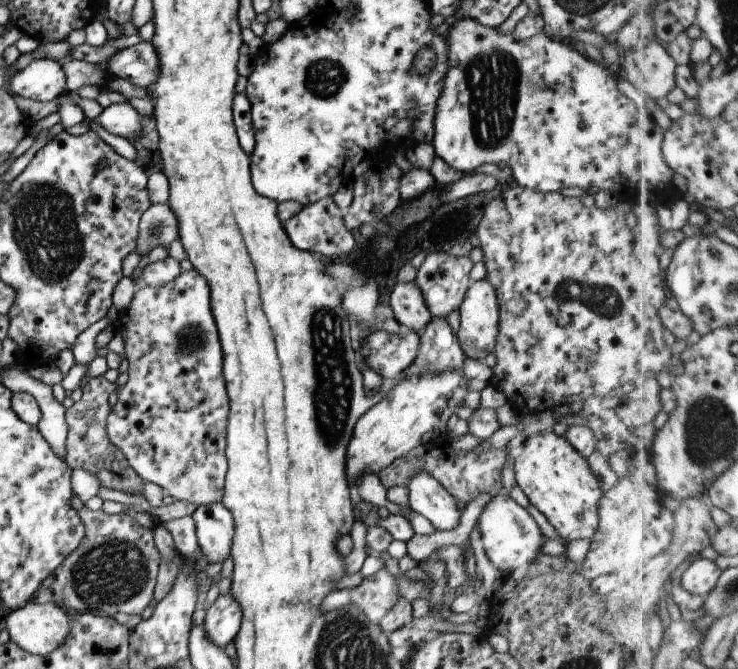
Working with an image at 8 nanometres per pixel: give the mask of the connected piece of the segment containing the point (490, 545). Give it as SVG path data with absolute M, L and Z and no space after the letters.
M504 492L483 506L476 524L487 560L498 570L507 573L530 564L541 553L539 547L545 542L533 518Z

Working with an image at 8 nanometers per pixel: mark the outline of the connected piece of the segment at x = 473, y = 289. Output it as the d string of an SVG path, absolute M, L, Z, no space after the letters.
M482 279L470 283L460 303L460 326L456 336L469 359L481 359L494 349L498 305L493 286Z

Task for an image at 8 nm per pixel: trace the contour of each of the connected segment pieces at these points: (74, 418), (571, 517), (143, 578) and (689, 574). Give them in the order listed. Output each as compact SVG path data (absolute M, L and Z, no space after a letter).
M99 376L89 379L87 384L77 391L73 405L69 406L65 414L67 433L64 460L71 471L80 469L95 476L101 487L139 495L144 481L128 466L122 453L111 445L106 436L106 419L110 412L109 394L115 387L115 384Z
M551 431L529 436L520 446L521 454L513 460L515 483L529 504L543 514L566 542L591 539L598 526L597 506L602 493L587 462L564 438Z
M83 506L77 515L84 527L83 539L62 564L43 580L33 600L37 603L54 603L69 613L89 611L107 617L117 613L139 615L152 600L160 560L152 540L153 529L139 526L126 512L109 515L101 509L91 511Z
M701 558L682 570L680 586L688 593L705 597L717 587L722 575L713 560Z

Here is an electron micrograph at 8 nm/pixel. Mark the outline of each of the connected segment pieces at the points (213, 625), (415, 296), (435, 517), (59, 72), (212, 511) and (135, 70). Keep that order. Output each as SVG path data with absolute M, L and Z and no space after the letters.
M229 590L227 594L218 595L215 598L215 601L207 608L201 625L204 627L207 639L223 649L227 643L234 640L241 620L241 608L232 598L232 592Z
M414 281L397 282L389 294L389 306L392 318L402 330L420 334L431 320L423 296Z
M424 471L409 480L406 504L411 511L423 516L437 531L449 531L458 526L460 513L456 502Z
M50 59L33 60L26 68L11 74L7 92L23 99L47 103L66 92L66 79L61 64Z
M221 502L200 505L190 515L197 545L209 563L223 561L229 554L234 527L232 515Z
M140 42L118 51L106 64L106 68L109 77L118 77L145 88L156 80L158 61L150 42Z

